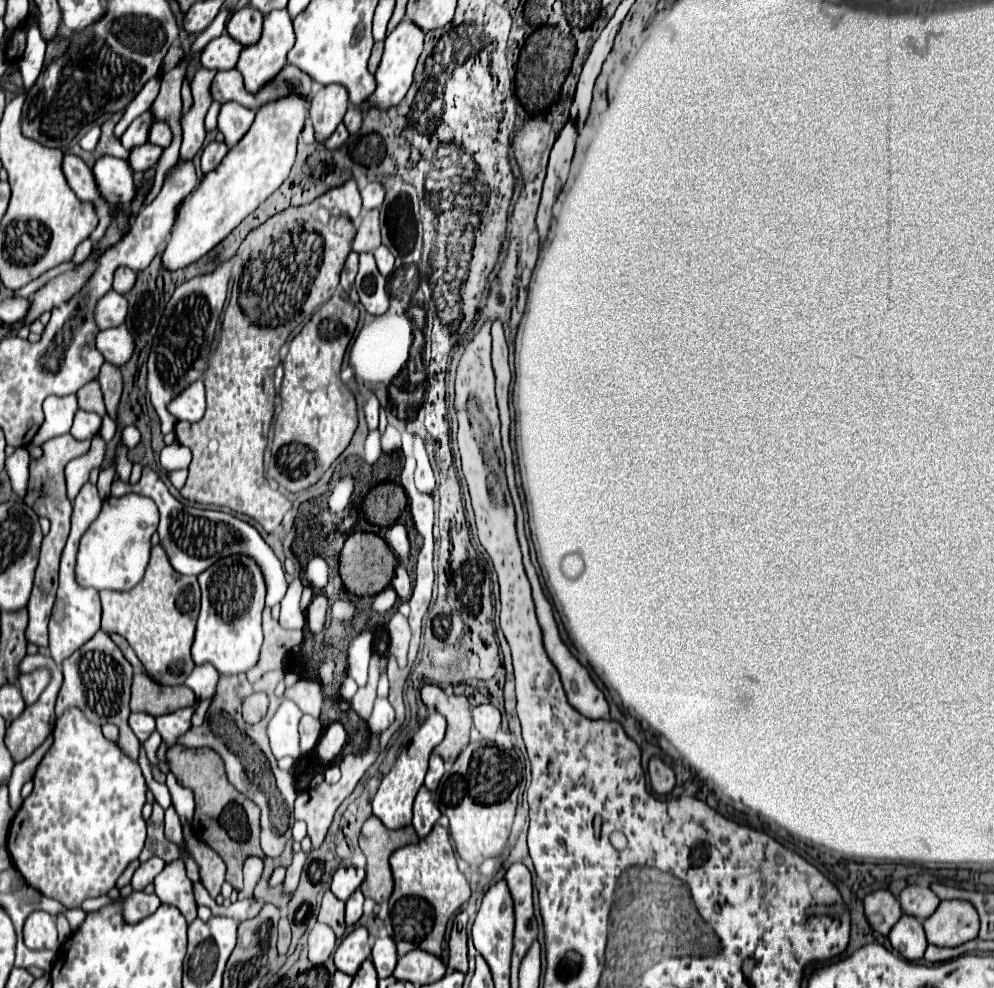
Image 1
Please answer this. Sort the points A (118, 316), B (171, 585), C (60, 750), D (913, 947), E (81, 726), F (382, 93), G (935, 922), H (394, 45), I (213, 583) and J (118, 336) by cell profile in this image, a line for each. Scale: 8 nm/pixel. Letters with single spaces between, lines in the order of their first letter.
A
B
C E
D
F H
G
I
J

